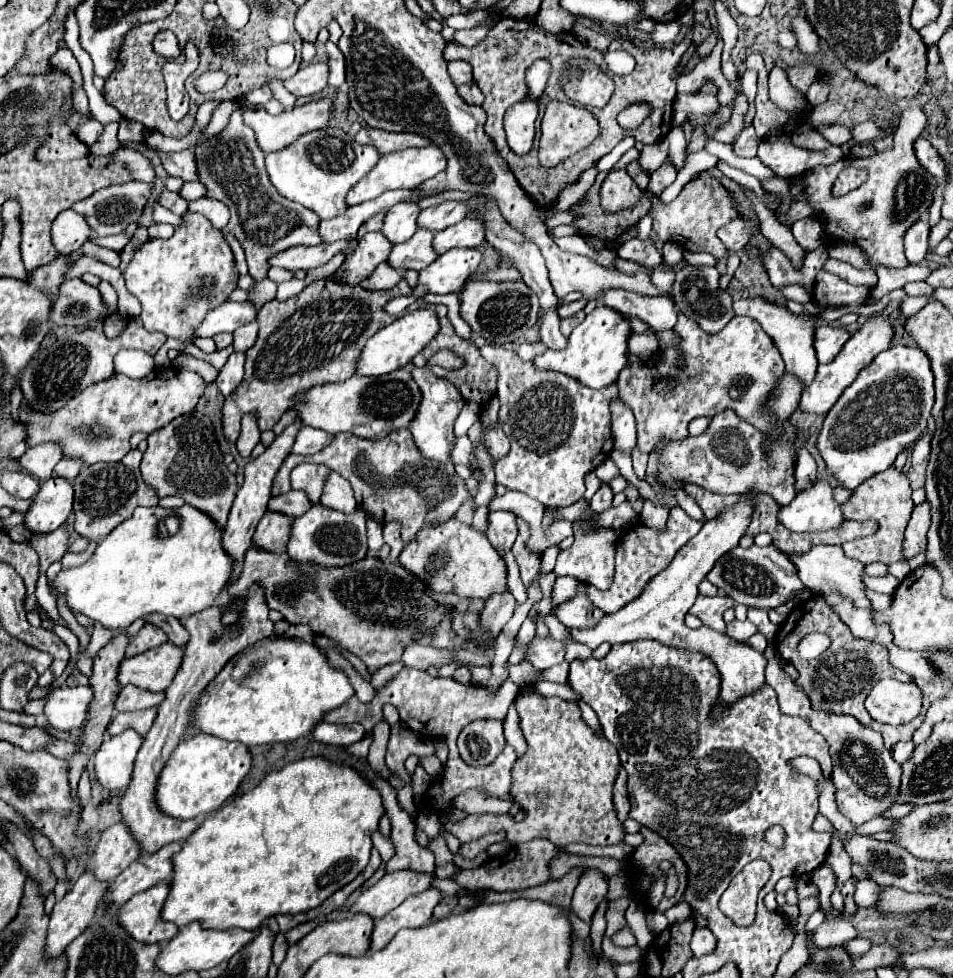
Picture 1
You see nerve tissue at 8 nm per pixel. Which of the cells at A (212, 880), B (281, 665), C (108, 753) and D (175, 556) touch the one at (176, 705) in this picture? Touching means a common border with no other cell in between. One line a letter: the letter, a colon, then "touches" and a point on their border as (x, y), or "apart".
A: touches (192, 831)
B: touches (220, 671)
C: touches (133, 765)
D: touches (201, 610)

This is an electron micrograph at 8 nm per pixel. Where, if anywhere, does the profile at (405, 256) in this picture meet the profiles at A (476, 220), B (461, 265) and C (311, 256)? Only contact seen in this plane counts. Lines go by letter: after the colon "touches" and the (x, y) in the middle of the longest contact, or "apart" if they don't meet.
A: touches (434, 246)
B: touches (430, 263)
C: apart

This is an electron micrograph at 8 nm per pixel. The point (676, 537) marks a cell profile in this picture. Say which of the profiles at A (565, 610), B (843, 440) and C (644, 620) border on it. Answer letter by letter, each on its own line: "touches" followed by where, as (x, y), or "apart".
A: touches (592, 602)
B: apart
C: touches (657, 574)

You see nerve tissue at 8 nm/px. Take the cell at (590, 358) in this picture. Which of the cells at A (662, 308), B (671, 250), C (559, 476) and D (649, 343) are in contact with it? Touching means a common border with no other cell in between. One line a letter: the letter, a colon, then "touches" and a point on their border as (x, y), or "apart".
A: touches (617, 310)
B: apart
C: touches (571, 377)
D: touches (628, 343)

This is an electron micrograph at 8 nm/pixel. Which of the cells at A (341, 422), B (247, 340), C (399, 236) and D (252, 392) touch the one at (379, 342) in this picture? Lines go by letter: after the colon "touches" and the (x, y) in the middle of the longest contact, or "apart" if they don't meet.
A: touches (379, 374)
B: apart
C: apart
D: touches (366, 343)

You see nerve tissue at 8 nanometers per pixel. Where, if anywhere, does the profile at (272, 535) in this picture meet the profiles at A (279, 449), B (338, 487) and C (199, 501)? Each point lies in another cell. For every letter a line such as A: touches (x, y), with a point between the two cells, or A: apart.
A: touches (256, 526)
B: apart
C: apart

